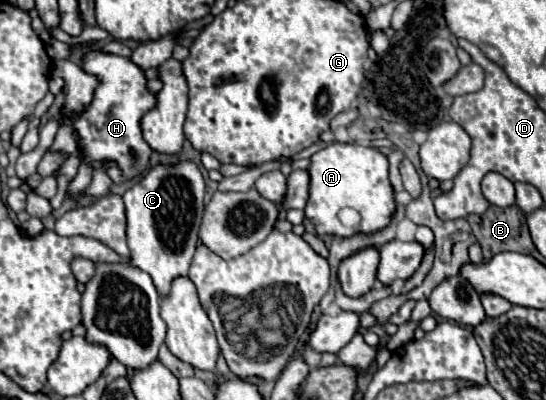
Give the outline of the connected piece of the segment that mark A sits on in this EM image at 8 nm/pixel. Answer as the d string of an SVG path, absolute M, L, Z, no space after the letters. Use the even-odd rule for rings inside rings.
M333 141L321 151L311 155L309 163L309 201L305 217L315 225L317 235L351 237L357 231L373 233L387 227L395 211L395 193L387 177L387 157L375 147L363 147L357 143ZM351 207L361 215L359 227L345 227L339 221L339 211Z

